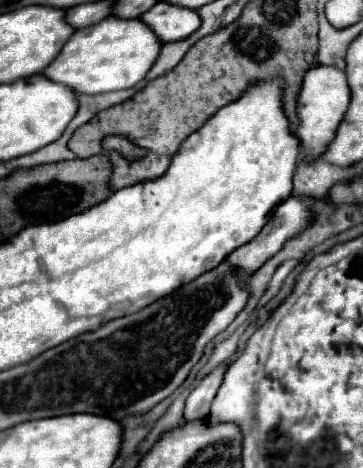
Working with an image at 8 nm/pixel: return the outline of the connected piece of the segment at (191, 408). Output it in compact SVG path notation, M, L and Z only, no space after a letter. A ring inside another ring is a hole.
M229 359L225 363L221 363L219 367L215 367L193 391L191 395L187 397L187 405L185 405L185 421L191 421L191 419L199 419L199 417L205 417L209 415L209 409L211 409L211 401L223 381L223 375L227 371L227 367L233 363L235 359Z

